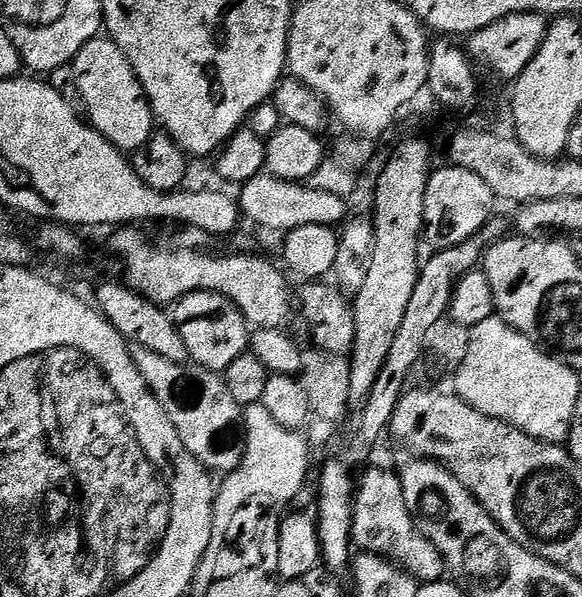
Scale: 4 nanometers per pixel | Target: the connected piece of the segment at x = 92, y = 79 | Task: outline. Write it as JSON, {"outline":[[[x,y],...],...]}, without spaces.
{"outline":[[[108,38],[87,42],[71,61],[72,68],[77,79],[77,92],[85,103],[84,115],[93,131],[122,154],[132,154],[145,147],[155,134],[155,117],[121,47]]]}

